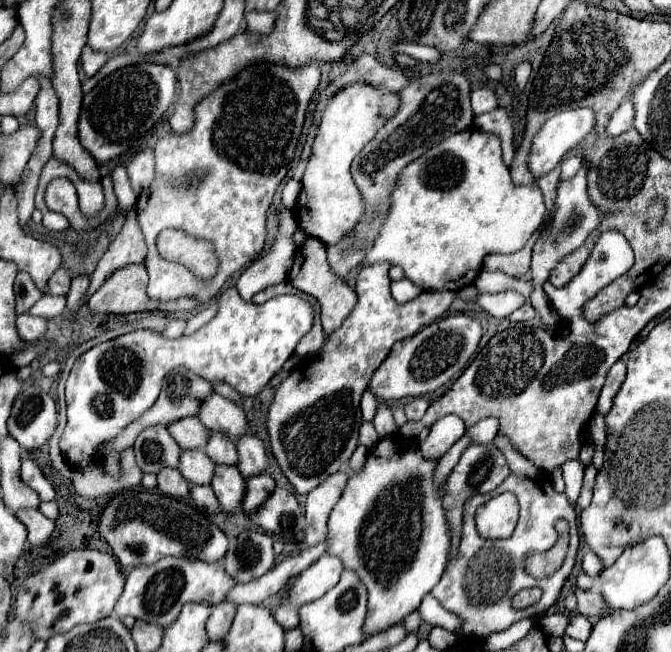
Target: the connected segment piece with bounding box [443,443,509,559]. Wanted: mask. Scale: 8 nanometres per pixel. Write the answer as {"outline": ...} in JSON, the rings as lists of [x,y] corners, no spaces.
{"outline":[[[487,443],[487,445],[469,445],[459,463],[453,467],[451,475],[447,477],[445,483],[445,497],[443,497],[443,507],[447,511],[447,519],[451,523],[451,533],[453,533],[453,551],[451,551],[451,559],[457,553],[457,545],[459,545],[459,531],[461,531],[461,517],[463,517],[463,503],[465,499],[469,499],[471,495],[477,493],[491,493],[495,487],[499,487],[503,483],[503,479],[509,475],[509,467],[505,463],[503,453],[495,447],[495,443]]]}

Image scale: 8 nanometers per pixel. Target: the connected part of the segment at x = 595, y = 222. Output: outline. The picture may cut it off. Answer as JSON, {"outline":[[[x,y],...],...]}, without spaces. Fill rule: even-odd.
{"outline":[[[583,161],[579,173],[567,181],[559,181],[559,187],[557,187],[557,199],[555,199],[555,207],[553,207],[553,213],[551,217],[545,221],[541,233],[539,233],[539,239],[533,247],[533,259],[531,259],[531,277],[533,277],[533,293],[531,293],[531,303],[535,307],[535,311],[541,315],[541,321],[547,325],[547,327],[555,327],[561,319],[559,315],[553,311],[545,291],[543,291],[543,285],[545,281],[549,281],[549,275],[551,271],[559,265],[559,261],[563,261],[563,257],[567,257],[571,251],[579,249],[585,239],[601,225],[601,221],[607,217],[605,211],[599,211],[589,195],[587,195],[587,163]]]}

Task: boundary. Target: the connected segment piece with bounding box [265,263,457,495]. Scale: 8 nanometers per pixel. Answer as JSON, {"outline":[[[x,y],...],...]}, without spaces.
{"outline":[[[389,263],[363,267],[357,277],[357,305],[339,329],[325,335],[325,343],[315,357],[307,357],[283,383],[275,387],[267,411],[267,435],[271,453],[283,475],[297,493],[307,495],[329,475],[341,471],[357,447],[359,437],[359,401],[367,389],[373,371],[389,355],[393,343],[413,337],[421,327],[447,313],[457,297],[453,291],[421,293],[409,303],[399,305],[389,291]]]}

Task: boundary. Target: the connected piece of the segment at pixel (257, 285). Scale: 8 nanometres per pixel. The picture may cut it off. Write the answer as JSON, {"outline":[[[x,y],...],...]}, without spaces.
{"outline":[[[281,207],[277,235],[269,251],[263,253],[259,259],[255,259],[237,279],[235,287],[243,301],[249,301],[255,293],[271,285],[279,285],[287,281],[287,275],[293,265],[293,255],[297,251],[297,245],[293,241],[295,229],[297,229],[297,221],[293,217],[293,211]]]}

